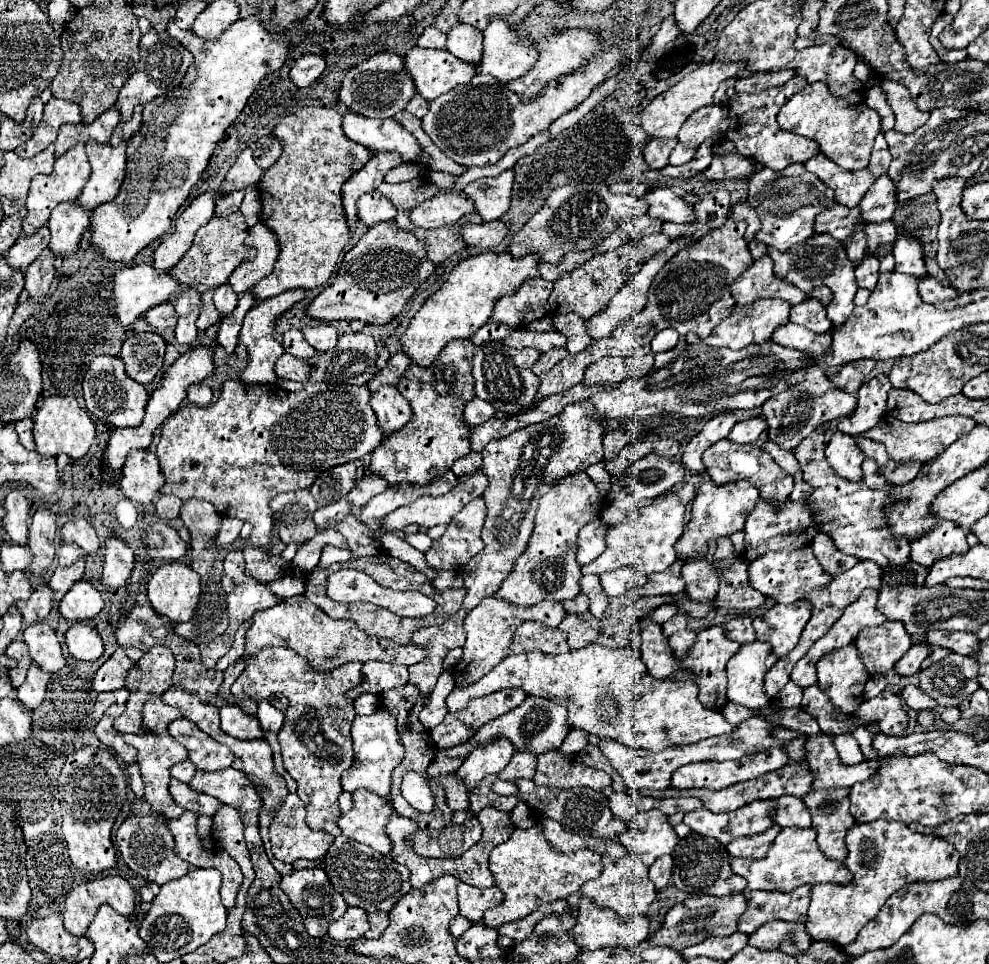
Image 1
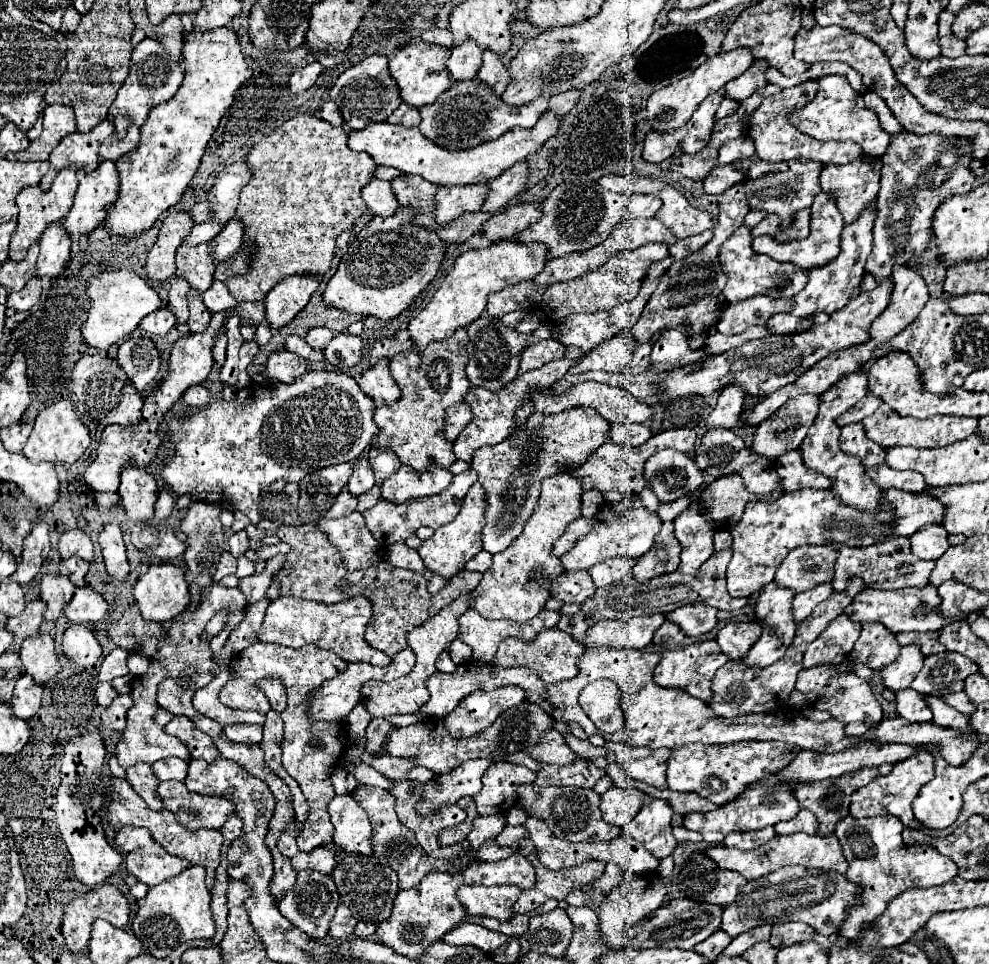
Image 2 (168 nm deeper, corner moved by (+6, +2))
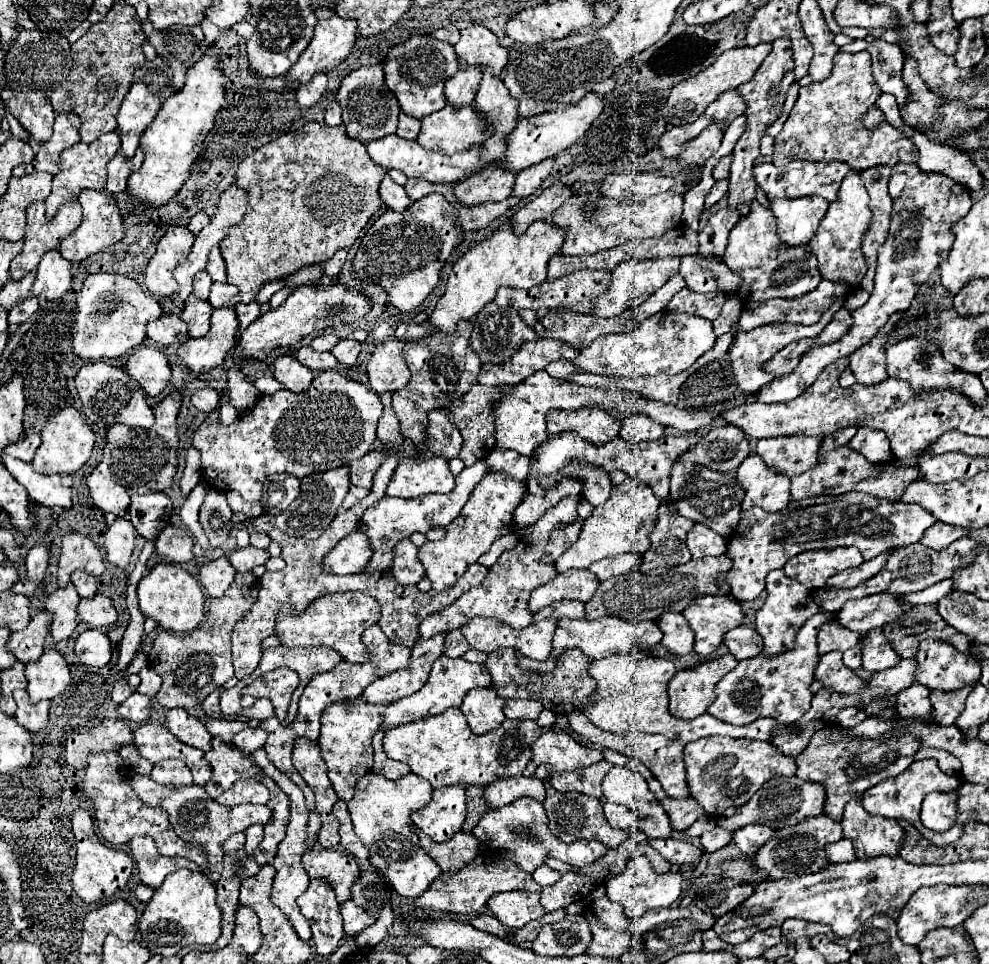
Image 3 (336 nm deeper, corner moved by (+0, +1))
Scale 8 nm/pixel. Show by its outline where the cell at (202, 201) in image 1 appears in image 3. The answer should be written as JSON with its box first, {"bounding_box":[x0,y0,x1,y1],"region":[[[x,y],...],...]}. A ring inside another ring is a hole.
{"bounding_box":[144,227,194,297],"region":[[[170,227],[166,231],[144,273],[146,287],[152,293],[168,297],[178,289],[172,273],[176,265],[188,255],[188,249],[192,249],[192,245],[194,245],[194,235],[186,227]]]}

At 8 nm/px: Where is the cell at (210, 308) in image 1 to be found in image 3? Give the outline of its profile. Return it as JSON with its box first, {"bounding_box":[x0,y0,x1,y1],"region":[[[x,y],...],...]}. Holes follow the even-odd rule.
{"bounding_box":[180,295,212,337],"region":[[[190,295],[180,313],[180,319],[188,325],[188,337],[204,337],[210,329],[210,315],[212,315],[210,303]]]}

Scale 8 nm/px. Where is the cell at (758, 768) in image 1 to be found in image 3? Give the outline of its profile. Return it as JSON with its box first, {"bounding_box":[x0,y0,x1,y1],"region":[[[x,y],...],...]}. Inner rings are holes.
{"bounding_box":[684,737,794,817],"region":[[[708,737],[688,743],[684,749],[686,779],[692,797],[704,807],[708,815],[720,817],[728,807],[740,807],[772,777],[794,775],[794,757],[782,755],[768,741],[732,739],[732,737]]]}

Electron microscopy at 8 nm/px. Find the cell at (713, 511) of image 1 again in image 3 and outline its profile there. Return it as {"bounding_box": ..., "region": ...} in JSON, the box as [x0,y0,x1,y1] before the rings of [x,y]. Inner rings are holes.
{"bounding_box":[738,455,790,511],"region":[[[750,455],[738,467],[738,483],[746,489],[742,509],[762,507],[766,511],[780,511],[790,503],[790,477],[774,473],[760,455]]]}

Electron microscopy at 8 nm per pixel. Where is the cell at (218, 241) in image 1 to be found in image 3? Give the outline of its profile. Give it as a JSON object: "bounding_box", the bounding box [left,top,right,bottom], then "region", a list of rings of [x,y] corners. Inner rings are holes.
{"bounding_box":[194,271,212,301],"region":[[[200,271],[196,277],[194,277],[194,295],[196,297],[200,297],[202,301],[206,301],[208,299],[208,293],[210,293],[210,285],[212,285],[212,279],[208,277],[208,273],[206,271]]]}

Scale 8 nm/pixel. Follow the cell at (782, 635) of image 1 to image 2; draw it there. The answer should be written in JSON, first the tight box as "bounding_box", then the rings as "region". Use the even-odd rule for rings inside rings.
{"bounding_box":[792,584,832,624],"region":[[[822,584],[818,588],[812,588],[810,592],[802,592],[796,594],[792,600],[792,616],[796,624],[802,624],[802,620],[806,620],[810,616],[810,612],[824,602],[828,596],[832,594],[832,584]]]}

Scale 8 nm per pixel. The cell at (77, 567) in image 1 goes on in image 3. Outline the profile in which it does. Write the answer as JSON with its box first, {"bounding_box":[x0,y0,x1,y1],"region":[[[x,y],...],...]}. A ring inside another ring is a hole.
{"bounding_box":[46,583,78,643],"region":[[[68,583],[64,589],[56,589],[52,595],[48,595],[46,599],[46,611],[52,613],[52,625],[50,625],[50,633],[54,643],[60,641],[68,641],[78,625],[78,593],[74,589],[72,583]]]}

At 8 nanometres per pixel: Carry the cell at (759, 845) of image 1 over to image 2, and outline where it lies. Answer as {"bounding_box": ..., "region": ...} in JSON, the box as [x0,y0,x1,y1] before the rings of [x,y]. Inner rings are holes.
{"bounding_box":[724,826,774,850],"region":[[[766,826],[762,830],[754,830],[754,832],[730,832],[724,838],[724,846],[734,846],[738,850],[754,850],[754,848],[766,844],[772,836],[774,836],[772,826]]]}

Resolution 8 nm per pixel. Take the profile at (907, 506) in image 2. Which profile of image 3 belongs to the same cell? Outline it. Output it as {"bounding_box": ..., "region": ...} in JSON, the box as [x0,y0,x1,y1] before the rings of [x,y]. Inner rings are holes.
{"bounding_box":[726,493,936,601],"region":[[[844,493],[838,497],[828,497],[828,495],[818,495],[818,497],[808,497],[804,501],[792,501],[786,509],[770,513],[760,507],[746,509],[742,513],[742,519],[734,533],[728,539],[728,551],[726,555],[732,559],[732,569],[728,571],[728,585],[730,585],[730,595],[736,597],[738,601],[754,601],[762,591],[764,591],[764,579],[770,571],[784,567],[784,563],[804,551],[812,549],[824,549],[824,547],[858,547],[862,557],[868,561],[888,549],[900,547],[900,545],[912,545],[918,543],[924,535],[924,531],[936,523],[932,513],[928,513],[924,507],[914,505],[914,503],[902,503],[902,501],[884,501],[866,493]]]}

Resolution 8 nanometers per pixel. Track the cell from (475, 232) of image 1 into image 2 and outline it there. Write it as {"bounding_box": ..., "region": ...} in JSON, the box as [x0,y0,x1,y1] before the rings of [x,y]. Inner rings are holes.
{"bounding_box":[482,204,542,242],"region":[[[518,204],[518,206],[510,206],[504,212],[490,216],[486,220],[486,224],[482,226],[482,234],[490,242],[512,238],[514,234],[518,234],[524,228],[528,228],[530,224],[534,224],[540,216],[542,216],[540,204]]]}

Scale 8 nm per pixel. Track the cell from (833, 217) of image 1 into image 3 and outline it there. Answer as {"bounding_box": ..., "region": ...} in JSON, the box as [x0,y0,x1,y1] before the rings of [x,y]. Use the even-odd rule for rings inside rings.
{"bounding_box":[770,197,828,245],"region":[[[796,197],[796,199],[776,199],[770,201],[770,211],[778,219],[778,235],[790,245],[806,245],[822,221],[828,203],[820,197]]]}

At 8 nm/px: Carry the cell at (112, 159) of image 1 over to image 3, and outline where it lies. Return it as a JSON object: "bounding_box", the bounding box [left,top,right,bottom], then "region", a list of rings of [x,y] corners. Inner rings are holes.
{"bounding_box":[60,189,124,263],"region":[[[84,189],[78,197],[80,205],[82,205],[82,223],[78,225],[78,229],[60,243],[60,255],[70,261],[70,263],[80,263],[84,259],[88,259],[90,255],[118,243],[124,237],[124,227],[122,227],[122,215],[120,209],[116,205],[114,199],[110,199],[106,195],[106,191],[90,191]]]}

